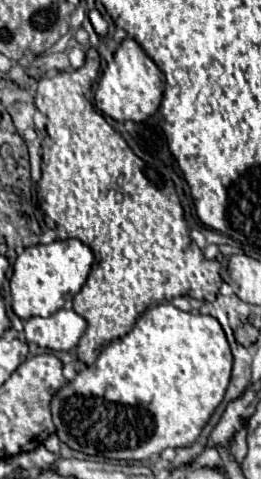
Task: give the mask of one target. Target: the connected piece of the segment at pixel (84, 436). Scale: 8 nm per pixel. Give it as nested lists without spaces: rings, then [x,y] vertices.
[[[171,302],[157,304],[137,318],[129,334],[111,342],[93,366],[53,394],[55,432],[69,448],[109,460],[147,460],[165,448],[191,446],[225,396],[231,364],[225,332],[213,316],[181,312]]]

